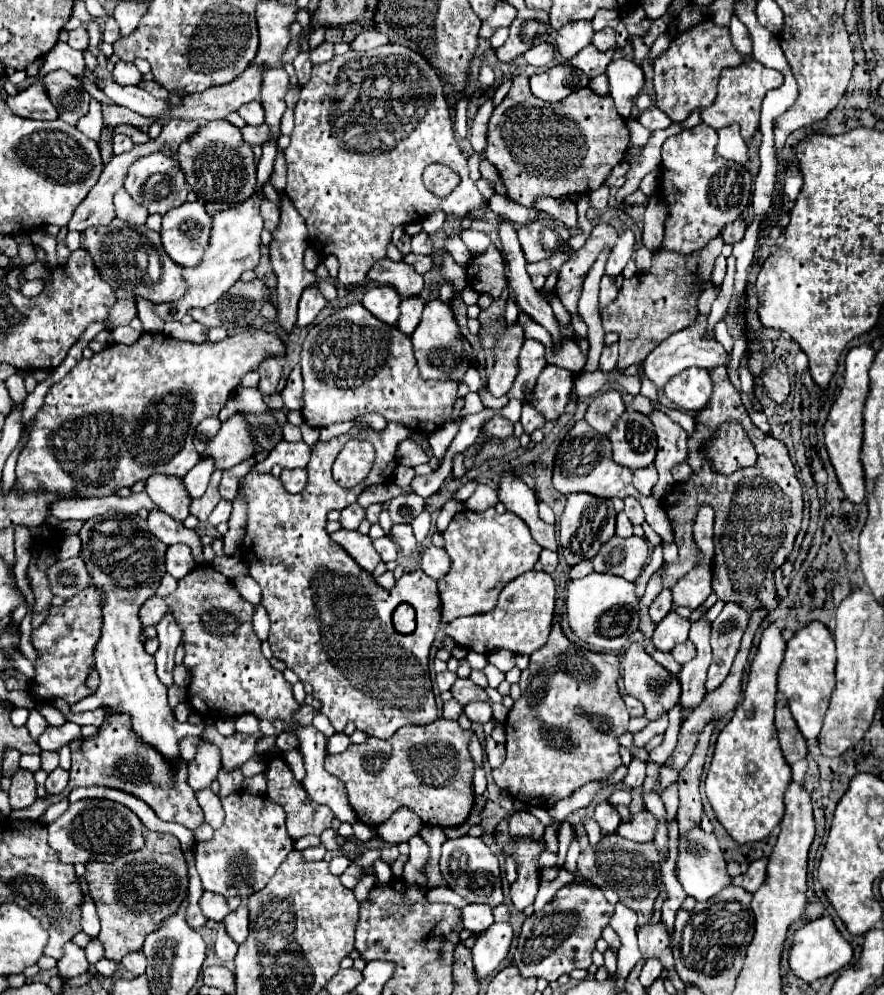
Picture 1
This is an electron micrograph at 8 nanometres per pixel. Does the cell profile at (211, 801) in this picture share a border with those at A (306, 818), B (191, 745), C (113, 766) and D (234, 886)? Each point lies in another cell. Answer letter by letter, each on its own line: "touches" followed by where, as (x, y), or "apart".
A: apart
B: apart
C: touches (200, 806)
D: touches (224, 814)

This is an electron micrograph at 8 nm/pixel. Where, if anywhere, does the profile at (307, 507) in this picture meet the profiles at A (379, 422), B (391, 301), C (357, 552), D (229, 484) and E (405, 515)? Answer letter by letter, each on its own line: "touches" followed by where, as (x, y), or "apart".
A: touches (379, 431)
B: apart
C: touches (349, 554)
D: touches (243, 480)
E: apart

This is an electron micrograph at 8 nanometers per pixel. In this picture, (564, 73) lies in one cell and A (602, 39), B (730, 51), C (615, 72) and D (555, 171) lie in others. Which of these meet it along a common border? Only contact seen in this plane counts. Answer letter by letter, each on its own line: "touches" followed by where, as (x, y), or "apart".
A: apart
B: apart
C: apart
D: touches (551, 101)

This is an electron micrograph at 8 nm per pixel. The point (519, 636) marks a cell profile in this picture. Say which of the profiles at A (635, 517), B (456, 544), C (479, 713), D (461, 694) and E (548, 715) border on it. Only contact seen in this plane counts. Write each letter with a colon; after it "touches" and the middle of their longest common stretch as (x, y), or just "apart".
A: apart
B: touches (496, 599)
C: apart
D: apart
E: touches (547, 638)

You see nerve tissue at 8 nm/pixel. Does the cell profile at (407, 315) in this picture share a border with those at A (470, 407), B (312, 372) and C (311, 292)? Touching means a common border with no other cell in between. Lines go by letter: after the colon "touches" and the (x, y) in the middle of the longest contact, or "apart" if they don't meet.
A: apart
B: touches (402, 331)
C: apart

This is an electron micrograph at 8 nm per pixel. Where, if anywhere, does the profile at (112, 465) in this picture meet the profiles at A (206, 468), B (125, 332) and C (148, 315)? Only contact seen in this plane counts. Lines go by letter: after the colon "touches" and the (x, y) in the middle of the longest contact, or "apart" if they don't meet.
A: touches (191, 468)
B: touches (127, 344)
C: touches (153, 332)

